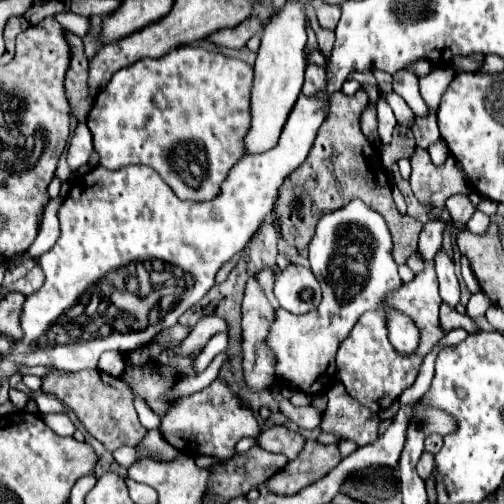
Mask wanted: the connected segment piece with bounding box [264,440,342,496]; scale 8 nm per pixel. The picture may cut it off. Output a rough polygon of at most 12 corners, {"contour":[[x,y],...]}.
{"contour":[[308,440],[272,480],[270,492],[292,496],[340,460],[336,444]]}

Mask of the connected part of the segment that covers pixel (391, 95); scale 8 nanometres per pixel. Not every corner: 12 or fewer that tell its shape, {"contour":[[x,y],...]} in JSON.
{"contour":[[379,89],[391,106],[399,124],[411,127],[414,114],[395,92]]}

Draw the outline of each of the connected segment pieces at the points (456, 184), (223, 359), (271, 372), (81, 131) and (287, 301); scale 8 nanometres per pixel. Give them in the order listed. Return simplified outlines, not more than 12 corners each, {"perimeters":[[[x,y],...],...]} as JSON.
{"perimeters":[[[416,148],[412,192],[428,210],[444,208],[452,194],[470,192],[452,156],[436,168]],[[218,354],[202,374],[178,382],[170,398],[202,390],[218,376],[228,358]],[[256,280],[242,300],[244,376],[254,390],[276,380],[264,344],[274,312]],[[76,126],[68,146],[68,166],[78,170],[90,160],[92,134]],[[294,262],[276,272],[274,294],[294,314],[314,310],[322,288]]]}

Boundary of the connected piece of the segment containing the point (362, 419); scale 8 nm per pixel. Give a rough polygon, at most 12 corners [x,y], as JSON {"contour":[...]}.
{"contour":[[334,382],[320,430],[358,446],[378,438],[378,414]]}

